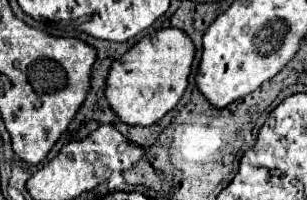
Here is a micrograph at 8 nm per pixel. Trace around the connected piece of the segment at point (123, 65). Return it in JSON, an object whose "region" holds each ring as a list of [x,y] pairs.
{"region":[[[161,29],[143,37],[119,61],[113,63],[107,77],[107,101],[117,117],[129,125],[153,125],[165,117],[183,97],[191,65],[195,59],[195,45],[191,37],[177,29]]]}

